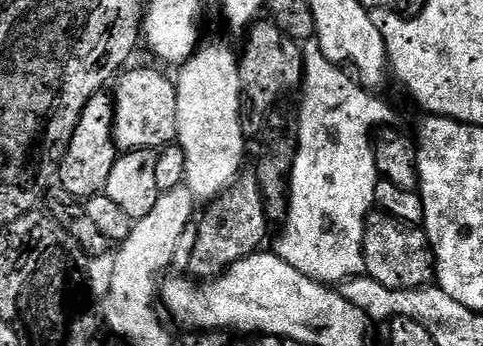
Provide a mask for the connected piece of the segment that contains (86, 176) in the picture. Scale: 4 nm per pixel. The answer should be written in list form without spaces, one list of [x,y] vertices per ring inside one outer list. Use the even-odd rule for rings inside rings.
[[[109,93],[97,94],[85,106],[81,114],[77,132],[66,150],[65,160],[59,170],[59,183],[72,196],[85,200],[92,195],[103,193],[107,186],[112,168],[118,159],[117,145],[114,137],[114,104]]]

